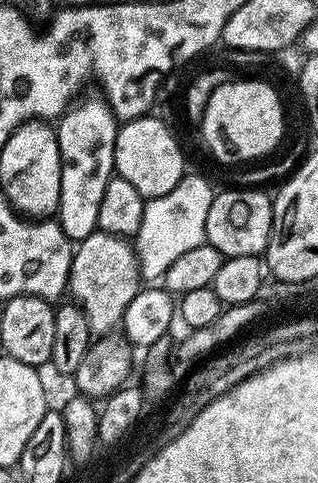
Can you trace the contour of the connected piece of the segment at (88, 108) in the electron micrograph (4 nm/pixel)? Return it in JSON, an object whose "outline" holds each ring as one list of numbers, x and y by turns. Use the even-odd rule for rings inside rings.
{"outline":[[100,95,86,100,78,99,64,116,56,121,55,131,61,151,61,181,59,182,59,206,55,219,63,234,74,242,85,240,97,231,99,202,103,202,103,190,115,174,115,138,119,121]]}

